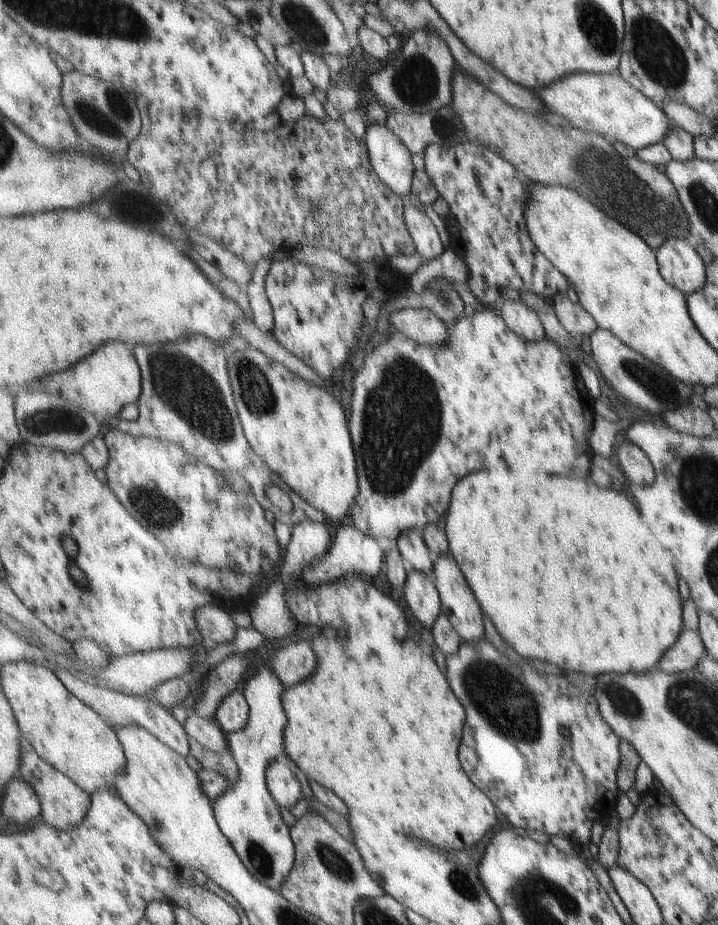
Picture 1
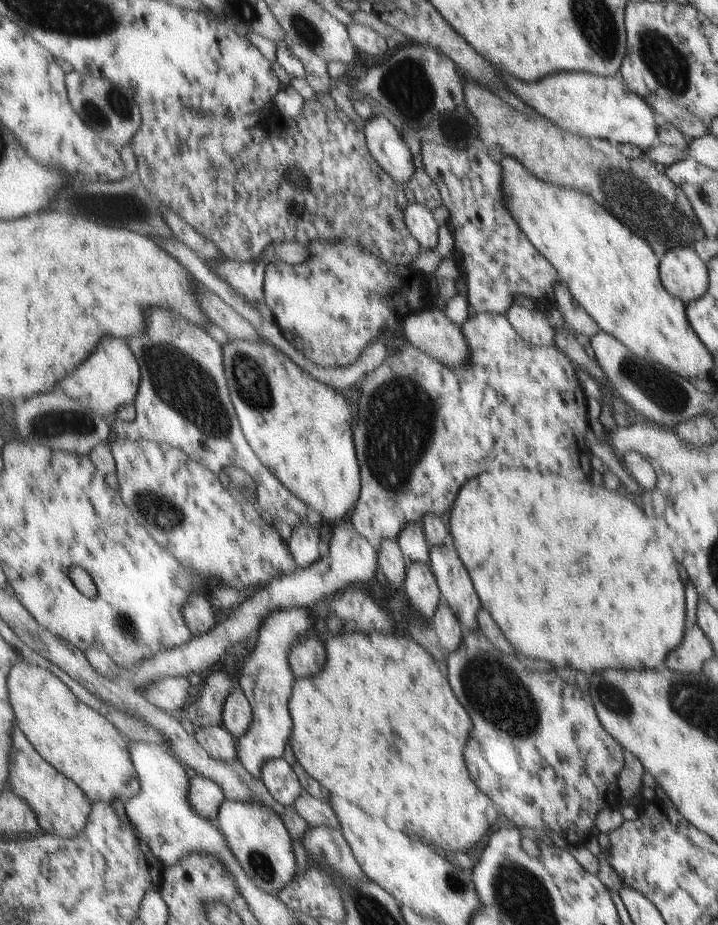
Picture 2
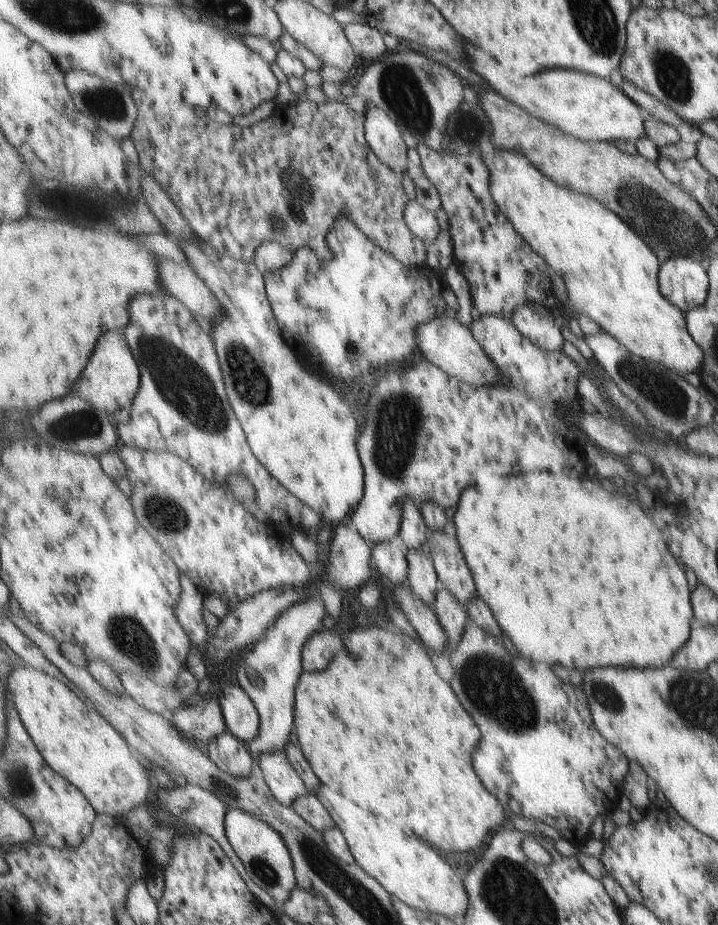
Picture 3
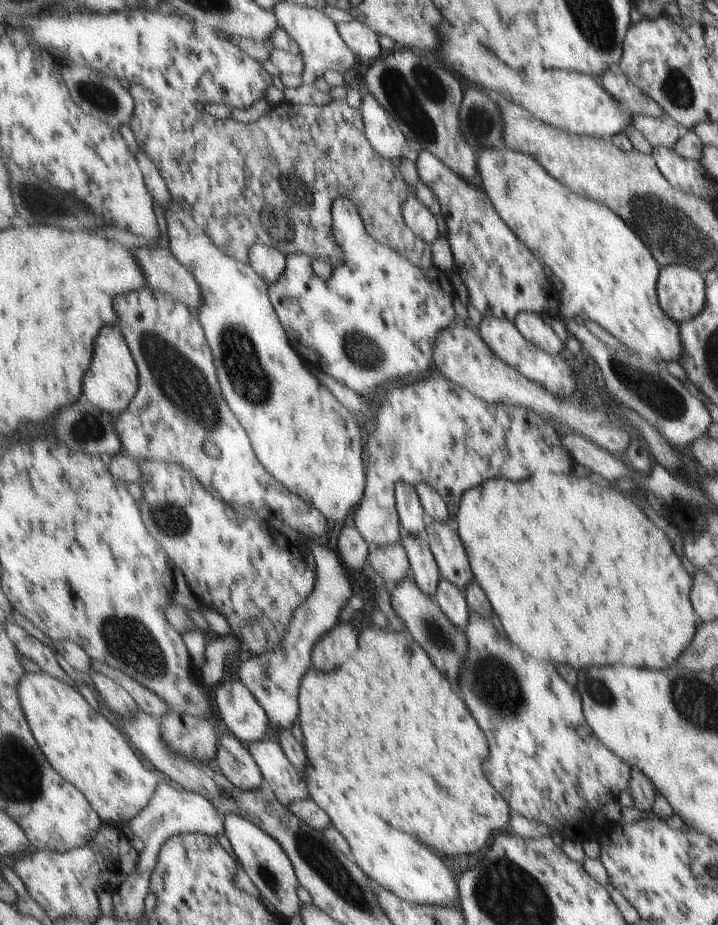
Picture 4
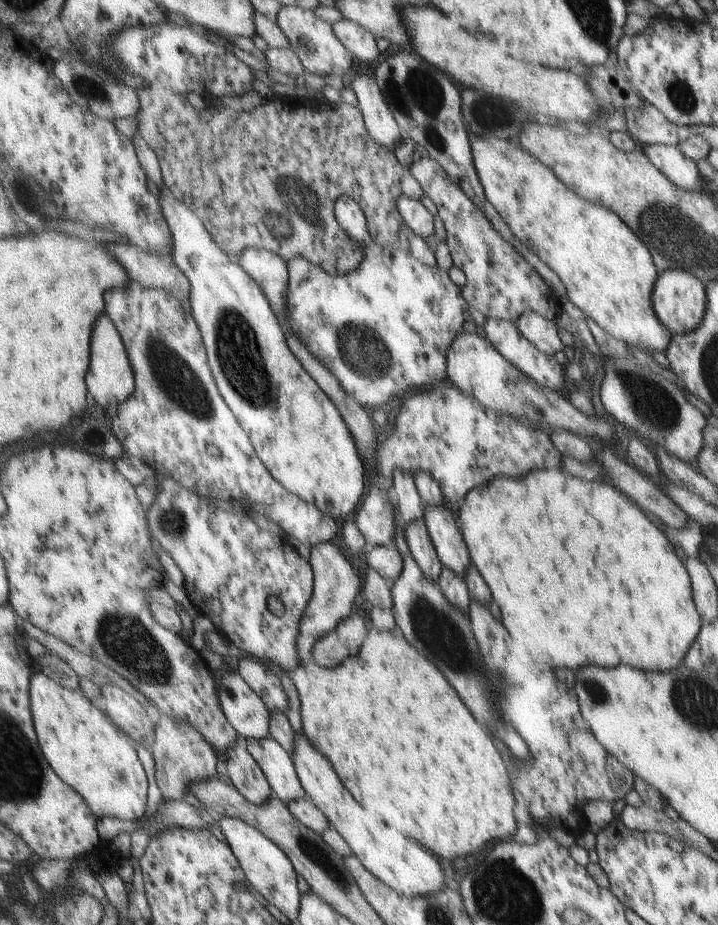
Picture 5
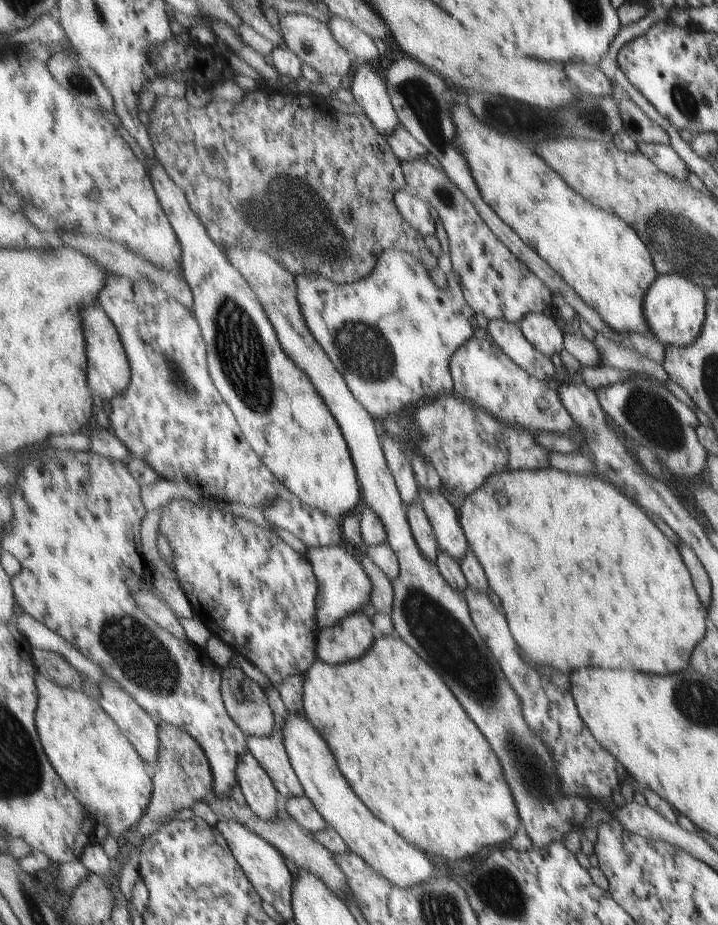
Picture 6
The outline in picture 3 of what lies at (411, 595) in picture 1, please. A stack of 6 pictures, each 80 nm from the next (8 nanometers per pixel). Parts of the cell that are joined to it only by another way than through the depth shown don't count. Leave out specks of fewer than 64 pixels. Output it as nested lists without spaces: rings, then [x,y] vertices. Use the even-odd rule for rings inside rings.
[[[426,549],[409,550],[407,555],[410,564],[408,586],[411,586],[412,591],[421,597],[421,600],[434,608],[438,590],[442,586],[434,560]]]

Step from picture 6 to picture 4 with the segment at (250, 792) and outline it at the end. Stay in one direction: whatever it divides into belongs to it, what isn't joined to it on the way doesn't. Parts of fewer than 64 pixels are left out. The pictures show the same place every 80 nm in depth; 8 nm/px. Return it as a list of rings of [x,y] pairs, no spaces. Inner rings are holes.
[[[225,730],[220,735],[216,763],[233,784],[244,791],[256,791],[262,786],[264,773],[260,771],[248,745]]]

